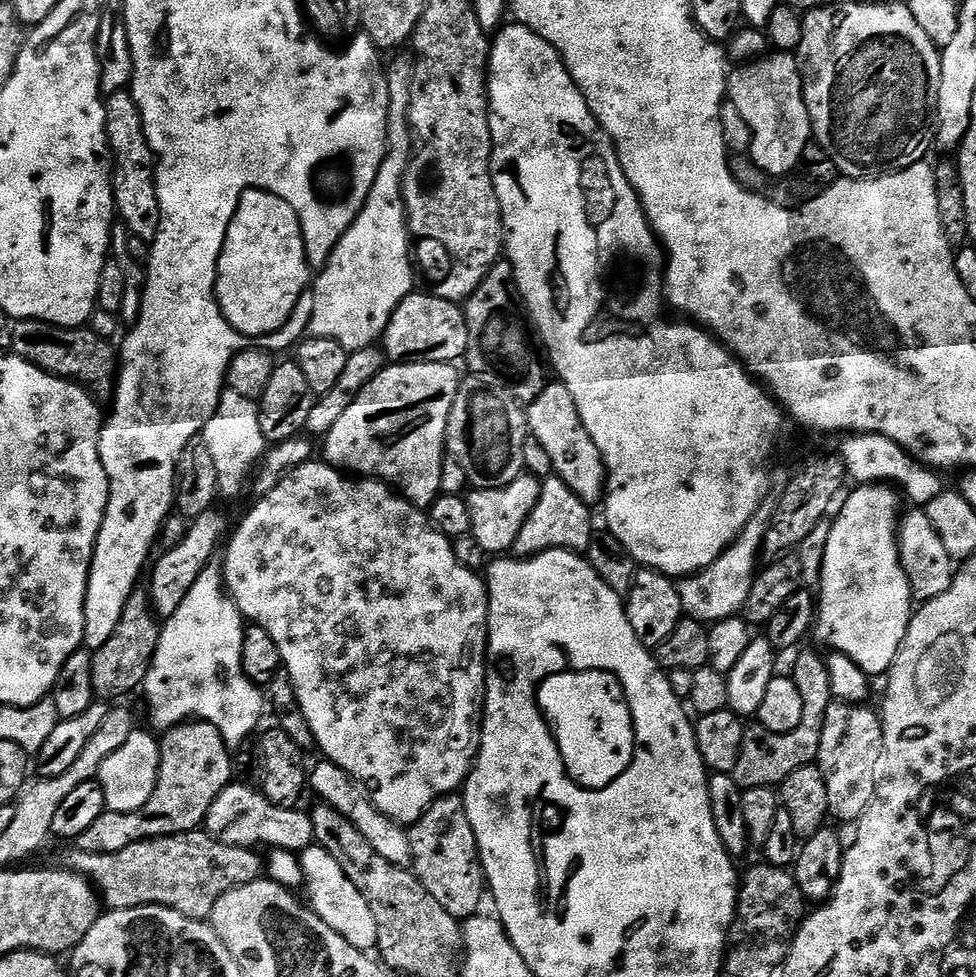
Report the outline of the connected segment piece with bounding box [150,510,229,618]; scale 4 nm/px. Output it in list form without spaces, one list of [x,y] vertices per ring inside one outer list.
[[[219,510],[206,512],[189,523],[188,533],[181,544],[174,546],[174,550],[163,553],[159,557],[161,560],[156,565],[154,565],[155,563],[151,565],[153,568],[150,595],[157,617],[172,616],[174,610],[178,610],[178,606],[182,606],[182,598],[186,598],[186,594],[190,594],[190,586],[194,586],[194,582],[198,582],[198,576],[202,574],[202,570],[206,570],[208,565],[213,563],[215,556],[212,555],[215,554],[220,539],[222,539],[222,544],[225,537],[229,535],[227,532],[228,520]]]

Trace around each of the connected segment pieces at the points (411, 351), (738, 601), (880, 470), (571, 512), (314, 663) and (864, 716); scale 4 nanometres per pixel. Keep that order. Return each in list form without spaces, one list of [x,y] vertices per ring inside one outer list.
[[[413,290],[394,310],[382,337],[385,357],[391,363],[456,364],[467,357],[470,330],[466,330],[463,307],[428,292]]]
[[[767,511],[757,512],[755,518],[740,531],[739,538],[709,568],[697,572],[695,576],[683,577],[679,581],[682,606],[691,619],[711,626],[717,620],[725,620],[742,612],[743,604],[750,594],[753,577],[758,572],[756,559],[761,559],[762,556],[764,535],[768,529],[769,519]]]
[[[865,432],[863,434],[848,434],[838,449],[838,455],[848,468],[848,475],[857,485],[886,484],[902,490],[905,497],[913,500],[913,505],[926,506],[946,492],[946,486],[940,481],[941,473],[935,467],[929,466],[916,457],[911,456],[906,449],[898,446],[890,438],[882,434]]]
[[[553,474],[541,483],[540,498],[534,510],[530,512],[530,518],[518,532],[518,538],[514,542],[511,555],[516,558],[537,556],[543,552],[549,552],[555,548],[562,548],[577,554],[587,553],[594,535],[592,528],[593,509],[566,486],[560,477]]]
[[[327,462],[316,463],[299,464],[297,468],[292,469],[288,475],[278,482],[278,486],[274,486],[274,490],[270,490],[270,494],[259,497],[255,501],[257,504],[249,510],[248,517],[241,522],[240,529],[236,532],[236,537],[234,537],[234,532],[231,539],[227,541],[227,544],[229,543],[228,554],[224,560],[222,559],[224,586],[228,589],[228,595],[236,601],[238,610],[243,614],[245,621],[262,626],[266,630],[266,634],[270,634],[270,638],[274,638],[274,642],[278,642],[278,650],[284,659],[284,668],[292,680],[293,690],[296,691],[301,712],[305,716],[310,730],[313,731],[317,749],[321,753],[324,751],[322,753],[323,759],[334,762],[339,768],[346,770],[346,774],[350,774],[353,780],[364,789],[373,806],[382,814],[386,814],[398,824],[411,826],[420,821],[422,816],[426,814],[428,807],[435,800],[453,795],[457,790],[463,789],[465,780],[468,779],[469,774],[472,772],[472,765],[476,762],[476,751],[480,749],[480,725],[484,711],[484,691],[488,685],[488,661],[486,659],[488,654],[488,585],[477,573],[466,570],[466,566],[462,566],[462,562],[458,562],[458,558],[452,549],[452,541],[448,537],[443,536],[432,525],[427,515],[404,499],[403,496],[393,491],[389,485],[371,478],[349,478],[340,469],[333,468]]]
[[[833,702],[824,715],[818,767],[826,778],[828,811],[840,820],[859,821],[876,796],[878,758],[884,749],[884,722],[879,711],[871,712],[864,704]]]

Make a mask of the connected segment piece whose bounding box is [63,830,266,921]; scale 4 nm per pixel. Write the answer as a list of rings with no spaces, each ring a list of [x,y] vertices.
[[[204,830],[134,842],[134,846],[126,846],[126,850],[118,850],[114,854],[94,854],[84,852],[78,847],[73,847],[71,851],[72,853],[65,858],[63,867],[77,872],[80,876],[88,877],[109,909],[141,908],[153,904],[163,908],[173,908],[178,914],[191,920],[207,921],[212,915],[218,898],[222,898],[237,884],[249,884],[261,879],[266,868],[259,851],[223,844]]]

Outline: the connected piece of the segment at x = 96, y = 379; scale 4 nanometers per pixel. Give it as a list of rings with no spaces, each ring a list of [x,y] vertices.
[[[17,320],[11,330],[11,351],[15,355],[44,372],[85,385],[97,401],[107,401],[113,395],[118,379],[118,352],[112,340],[94,334],[88,326],[59,328],[57,324],[47,324],[44,320]]]

